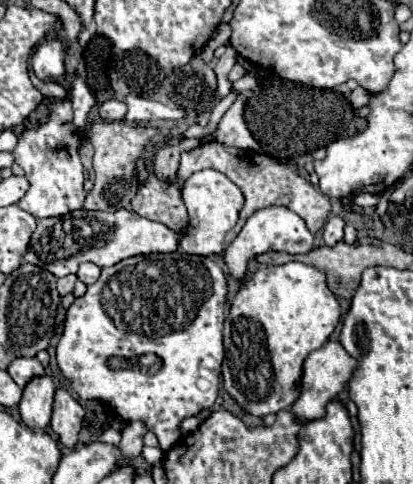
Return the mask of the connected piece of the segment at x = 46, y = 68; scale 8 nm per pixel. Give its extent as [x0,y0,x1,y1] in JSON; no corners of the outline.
[31,41,65,81]

